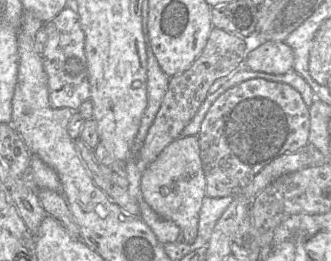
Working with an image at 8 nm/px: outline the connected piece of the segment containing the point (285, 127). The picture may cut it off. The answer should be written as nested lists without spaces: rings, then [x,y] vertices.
[[[250,79],[221,94],[208,109],[197,135],[206,181],[206,196],[235,196],[252,178],[280,155],[308,145],[309,107],[292,86]]]

